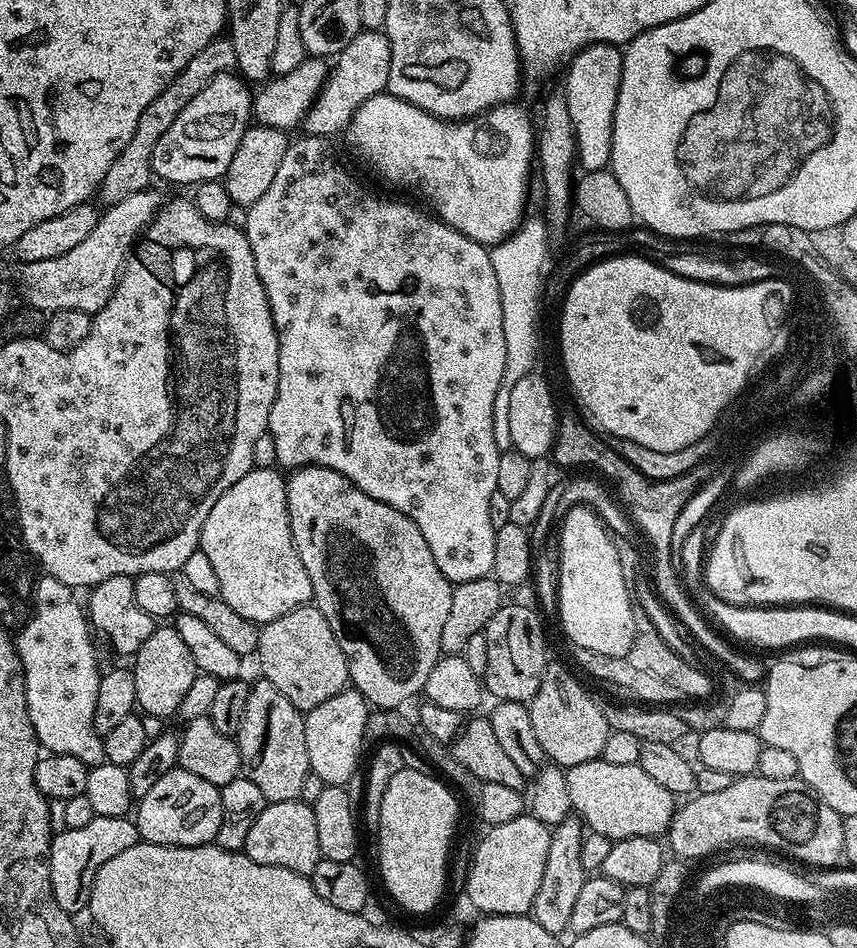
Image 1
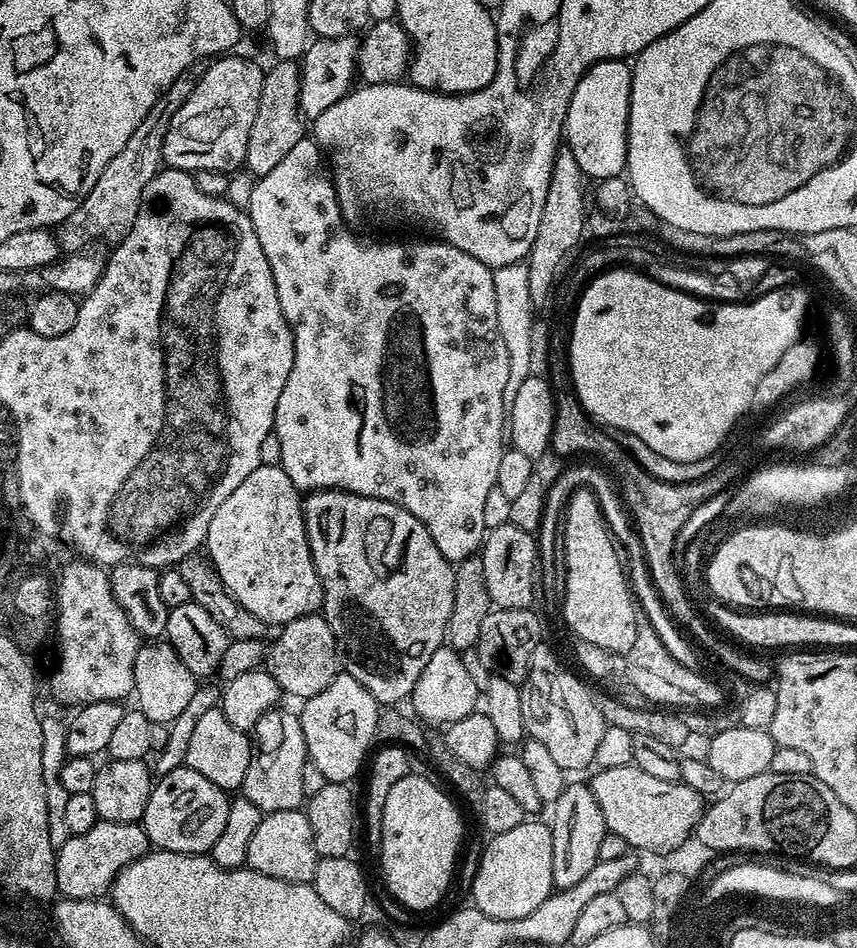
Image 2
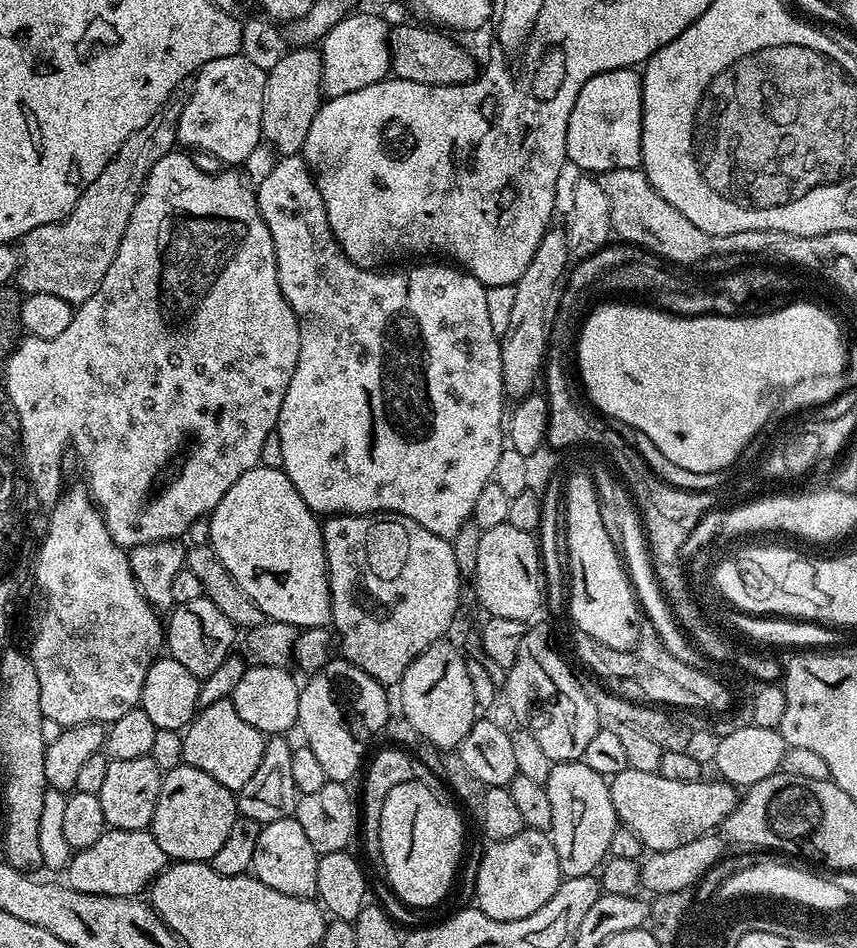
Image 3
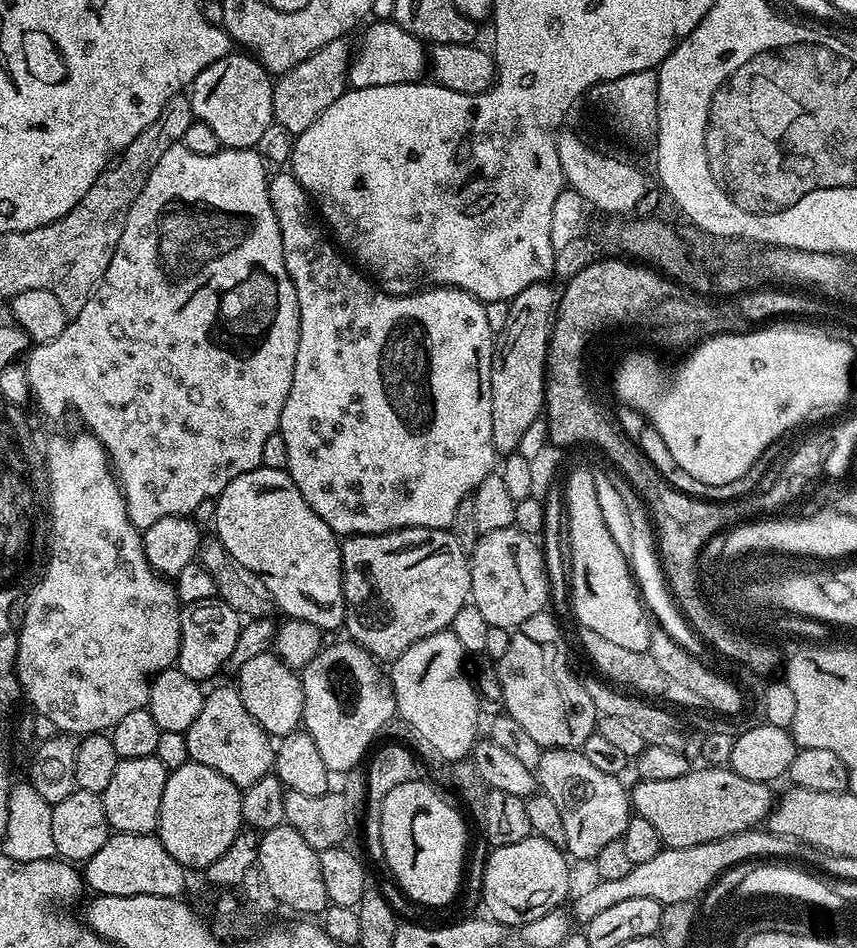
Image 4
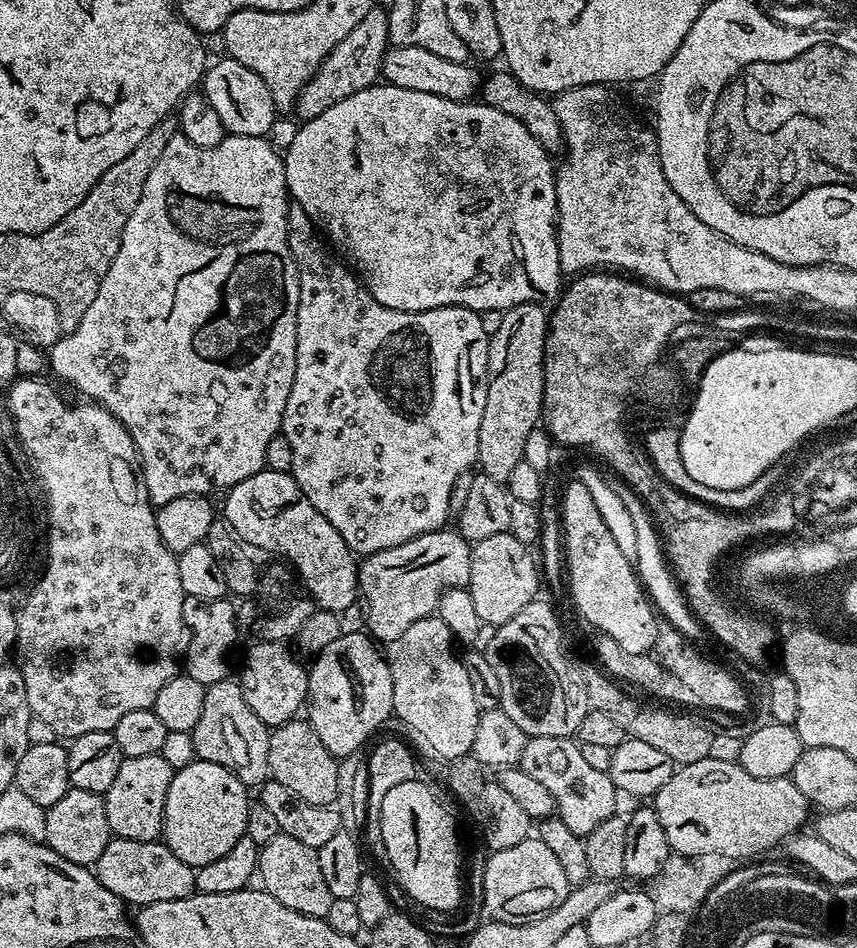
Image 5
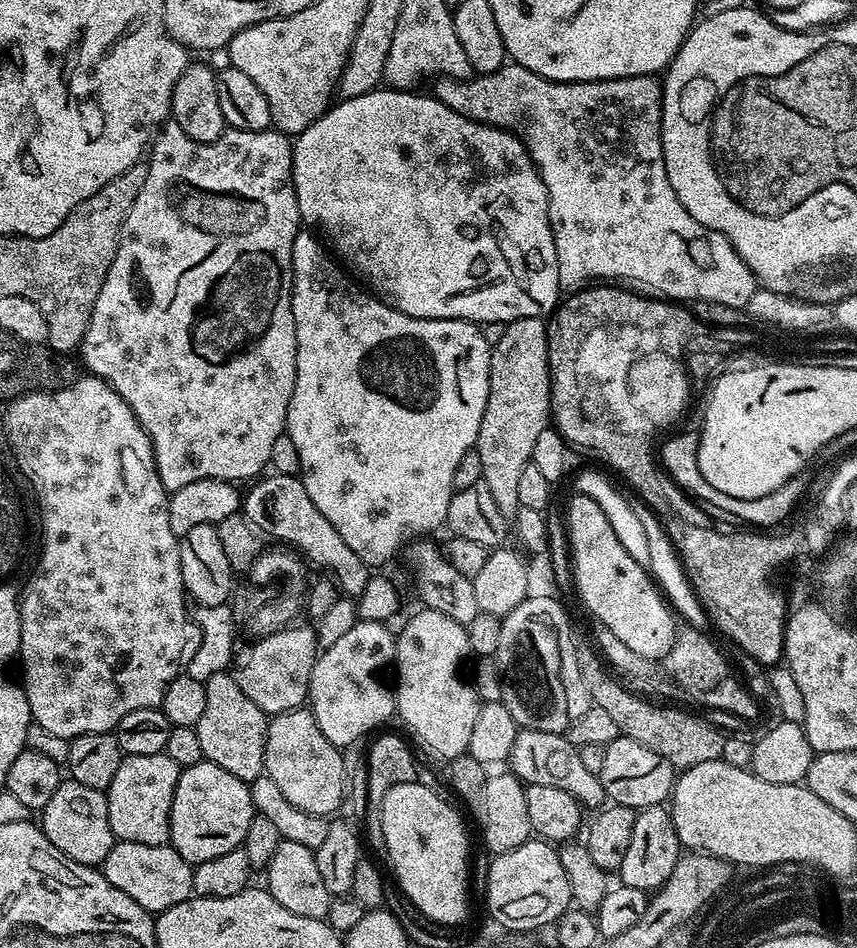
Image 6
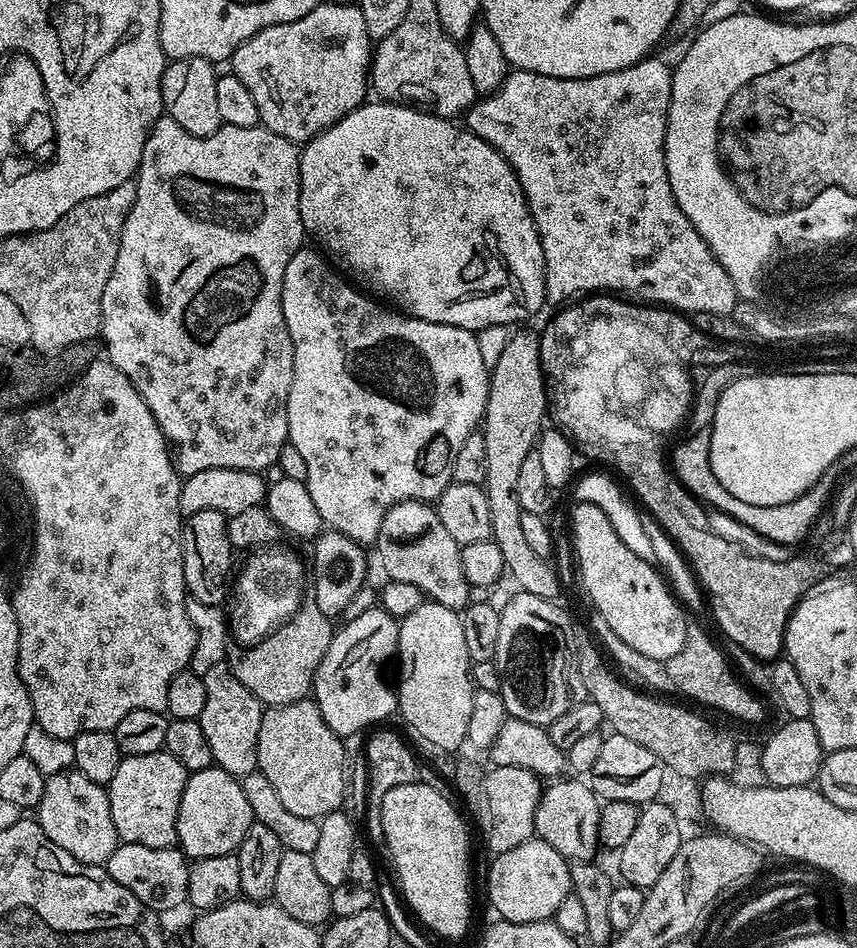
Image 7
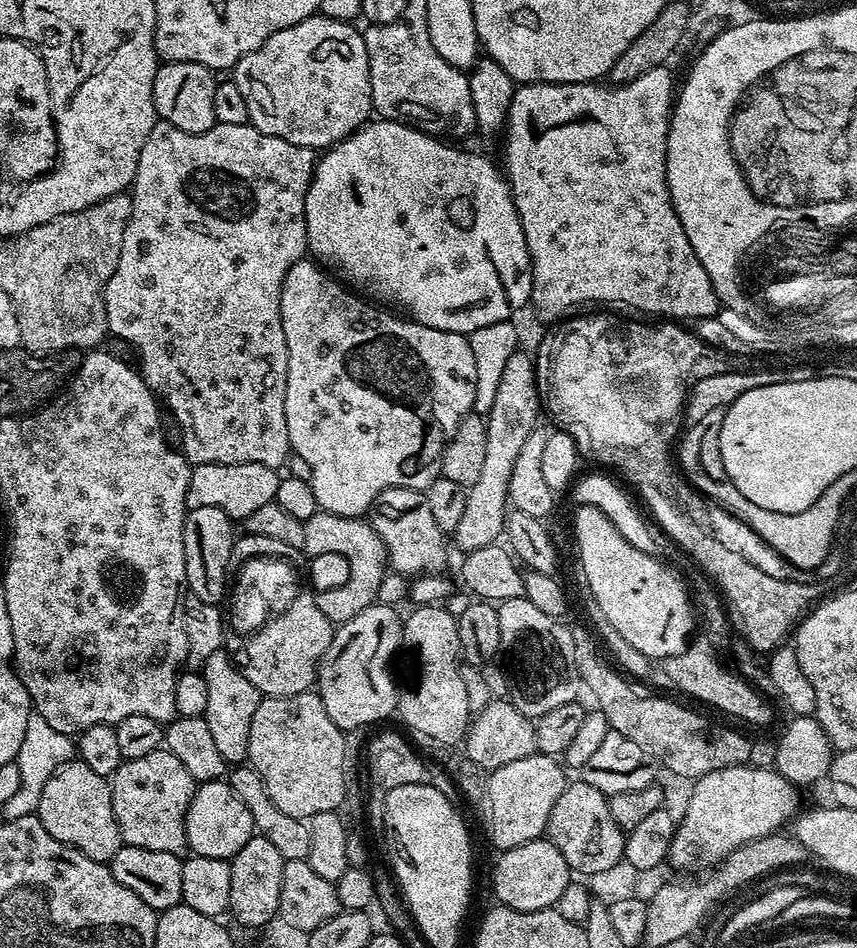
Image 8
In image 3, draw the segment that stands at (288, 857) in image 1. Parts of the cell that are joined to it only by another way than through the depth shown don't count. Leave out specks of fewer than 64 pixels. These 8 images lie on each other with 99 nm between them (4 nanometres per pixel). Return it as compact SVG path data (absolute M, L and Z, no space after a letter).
M287 816L278 822L270 822L261 827L258 843L254 846L254 862L250 872L270 890L279 890L282 894L290 894L298 898L312 898L316 896L318 886L318 862L320 856L310 846L302 826L298 826L295 818Z

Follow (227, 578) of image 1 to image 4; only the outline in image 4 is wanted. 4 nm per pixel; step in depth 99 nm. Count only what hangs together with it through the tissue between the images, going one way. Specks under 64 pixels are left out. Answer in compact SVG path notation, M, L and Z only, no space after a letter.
M259 467L234 478L226 490L216 497L216 528L214 534L230 550L230 558L239 564L245 572L263 580L272 603L285 613L287 619L302 619L313 623L325 633L344 628L344 571L340 557L341 541L318 514L302 498L302 490L292 481L283 468Z

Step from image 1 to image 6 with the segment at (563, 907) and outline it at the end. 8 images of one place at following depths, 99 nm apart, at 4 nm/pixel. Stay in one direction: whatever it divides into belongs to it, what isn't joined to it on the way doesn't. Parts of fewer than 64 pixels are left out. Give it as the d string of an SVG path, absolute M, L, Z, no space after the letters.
M520 728L514 738L507 763L512 775L524 781L525 785L558 786L558 790L566 790L568 794L575 796L585 809L596 810L605 803L604 787L600 784L599 775L586 770L580 750L568 741L567 735Z

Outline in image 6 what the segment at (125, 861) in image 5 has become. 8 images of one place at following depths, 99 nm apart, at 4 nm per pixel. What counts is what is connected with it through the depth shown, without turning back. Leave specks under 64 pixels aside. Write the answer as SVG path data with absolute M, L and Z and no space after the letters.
M125 840L113 843L102 865L110 886L118 886L122 894L130 894L138 906L153 914L164 912L170 906L178 906L178 902L186 902L193 896L192 869L193 865L188 864L186 858L182 858L182 854L168 844L146 846L142 842Z

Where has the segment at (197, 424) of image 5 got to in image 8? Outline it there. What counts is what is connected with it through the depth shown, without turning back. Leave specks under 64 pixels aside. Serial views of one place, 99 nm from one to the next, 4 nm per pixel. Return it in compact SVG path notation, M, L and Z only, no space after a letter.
M157 119L154 130L146 137L146 143L138 154L138 170L136 177L132 180L130 195L132 198L132 213L128 216L128 225L122 234L122 250L118 254L118 266L114 274L110 274L108 285L104 287L104 305L106 306L106 318L108 319L109 333L114 337L121 336L128 344L136 347L136 352L140 355L138 371L144 377L149 388L156 393L162 401L163 407L172 411L172 416L176 419L176 424L180 427L180 436L184 439L182 451L185 460L189 465L198 464L241 464L242 462L258 462L262 466L270 466L277 470L285 467L290 455L290 445L288 443L288 431L286 430L286 366L288 365L288 347L286 346L286 334L282 334L282 314L280 313L280 291L282 282L290 270L298 261L305 259L308 252L308 239L306 238L306 194L312 181L312 170L318 159L317 153L306 146L294 146L294 142L286 142L282 138L274 138L270 134L262 134L253 124L239 124L230 126L229 124L216 123L212 129L205 133L192 134L178 127L171 125L164 119Z

